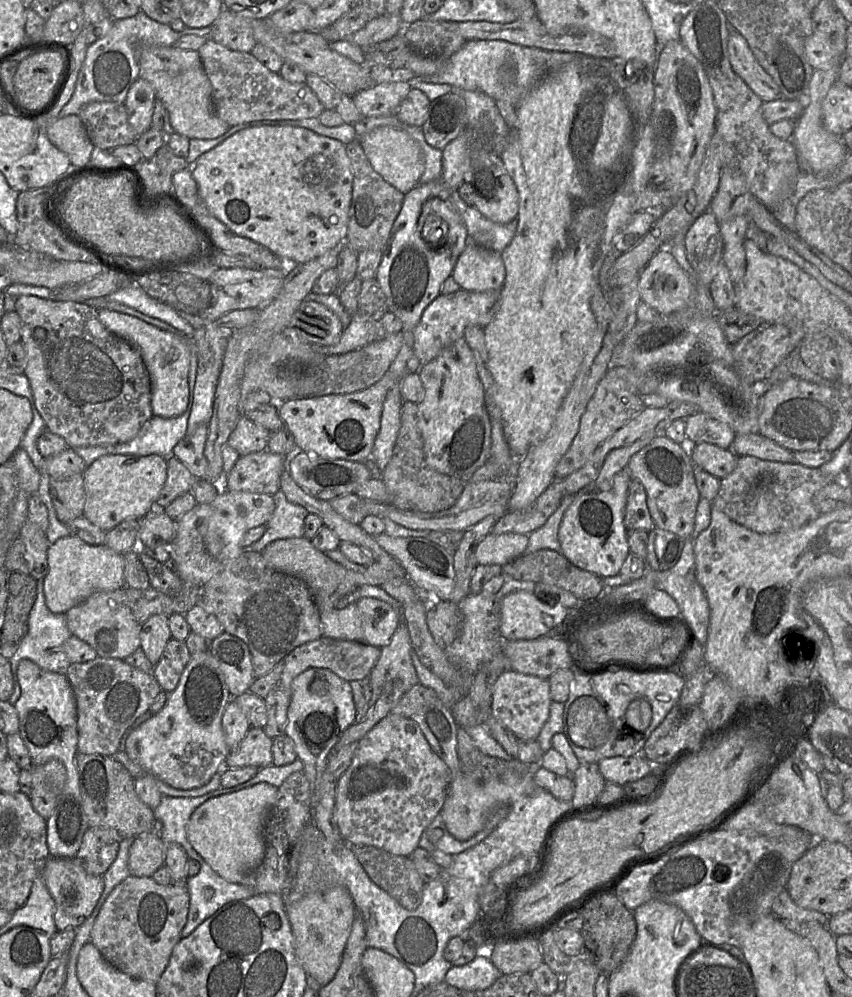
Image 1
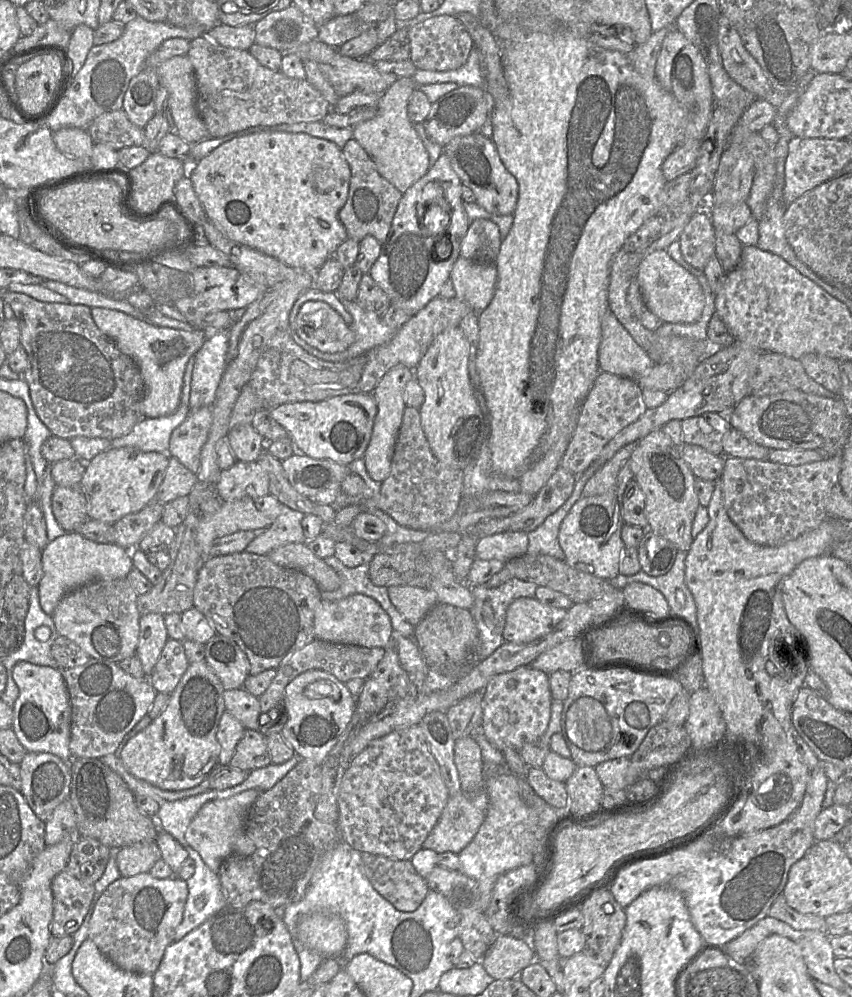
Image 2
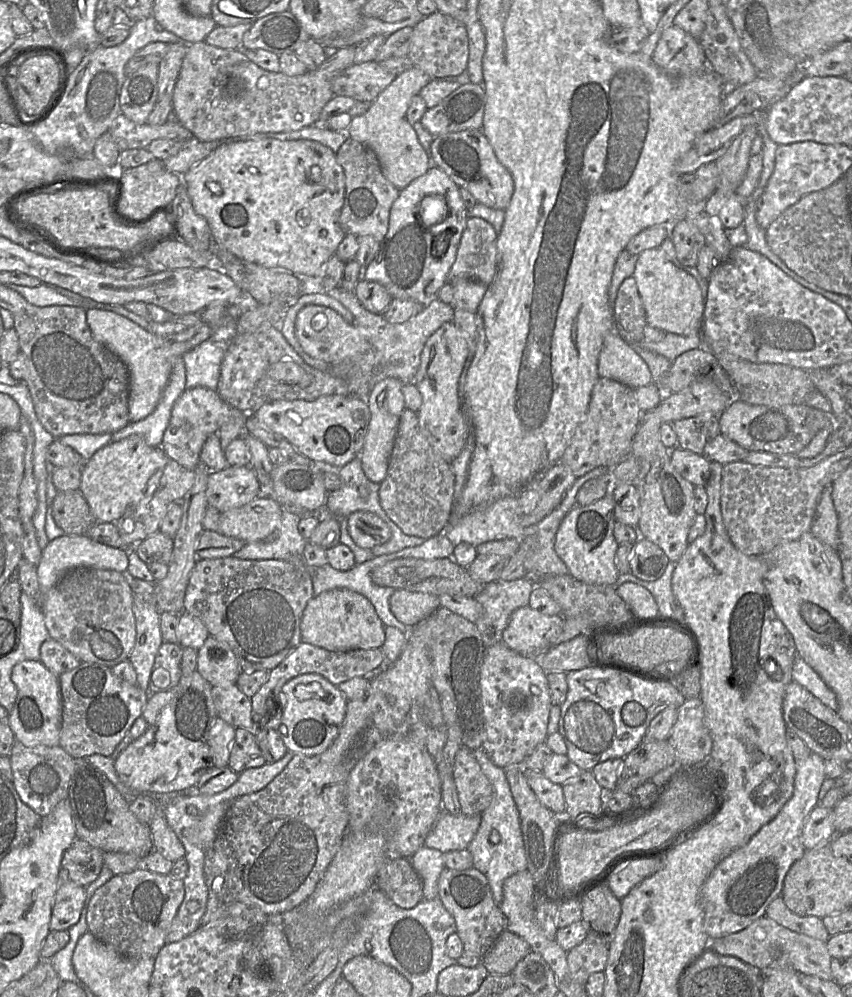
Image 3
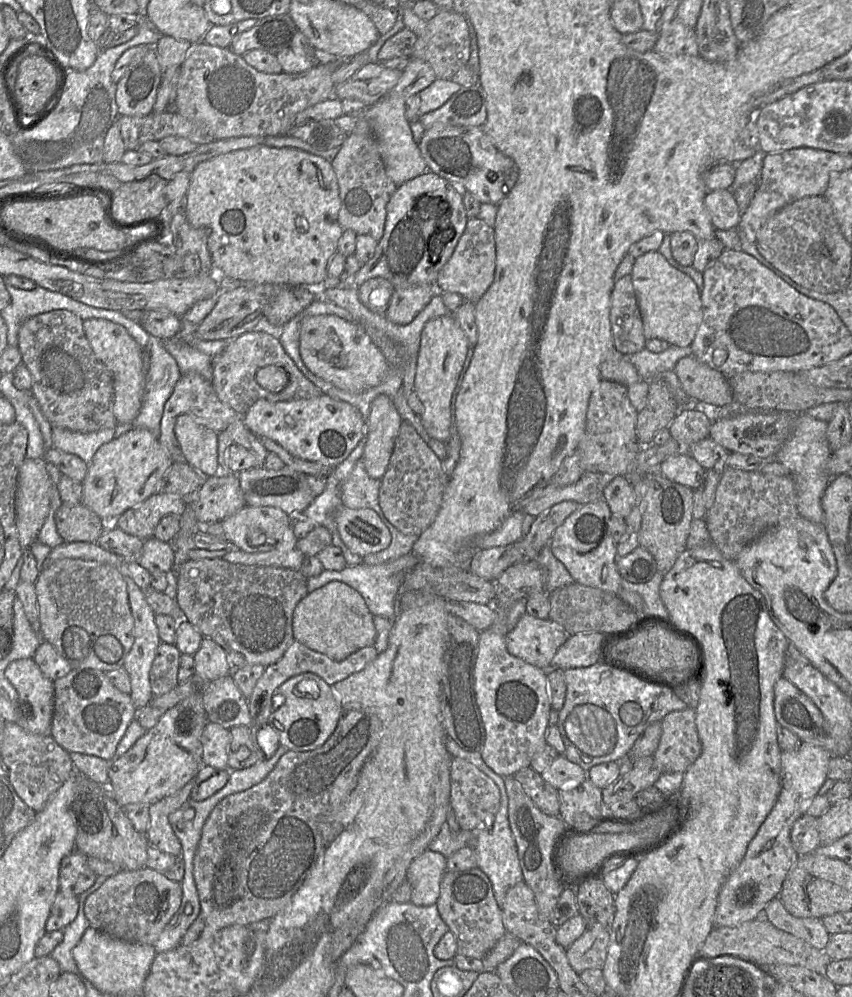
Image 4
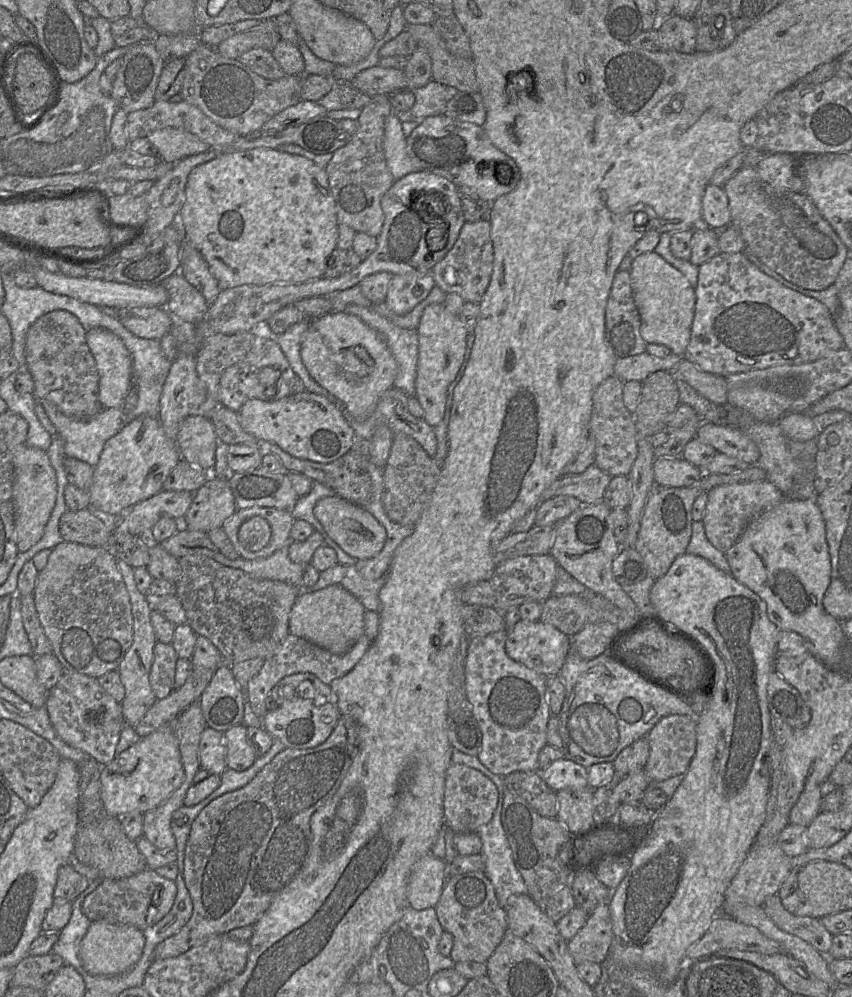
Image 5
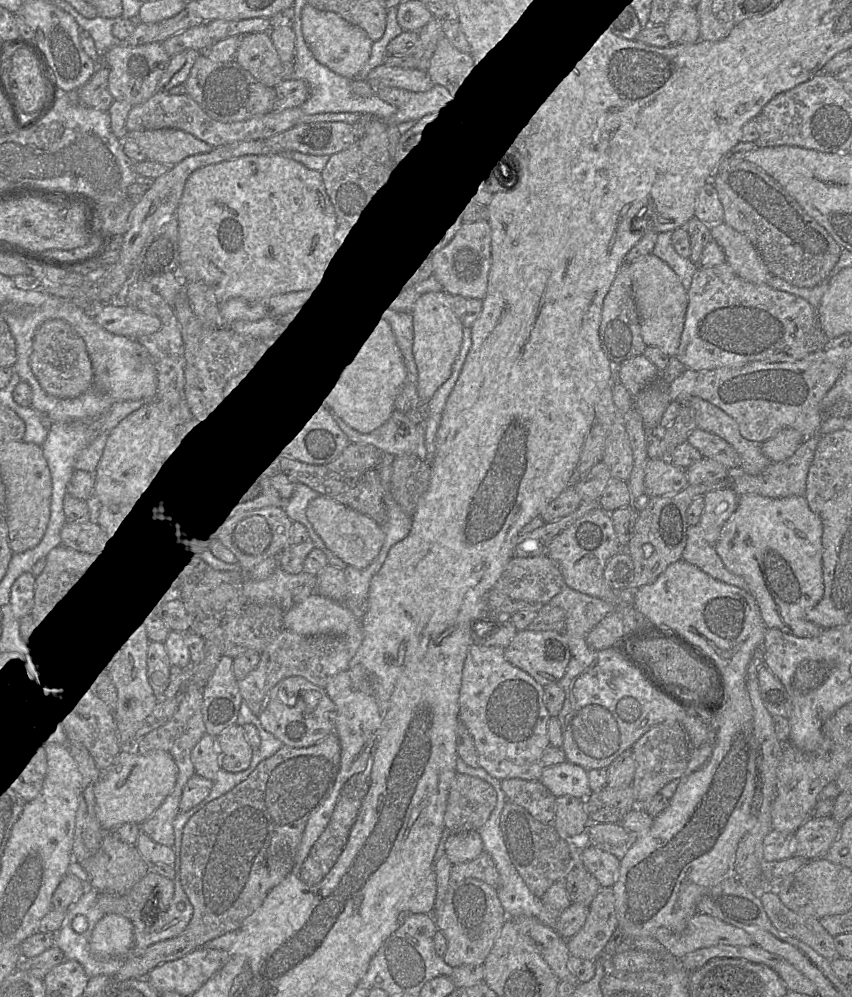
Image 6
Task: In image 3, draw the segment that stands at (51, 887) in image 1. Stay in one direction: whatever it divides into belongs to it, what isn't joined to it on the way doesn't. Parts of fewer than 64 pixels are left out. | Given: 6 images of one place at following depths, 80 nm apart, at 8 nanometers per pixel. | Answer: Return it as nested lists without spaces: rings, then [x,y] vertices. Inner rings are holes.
[[[60,869],[58,887],[52,909],[50,931],[67,931],[81,916],[86,898],[86,888],[68,878],[67,872]]]

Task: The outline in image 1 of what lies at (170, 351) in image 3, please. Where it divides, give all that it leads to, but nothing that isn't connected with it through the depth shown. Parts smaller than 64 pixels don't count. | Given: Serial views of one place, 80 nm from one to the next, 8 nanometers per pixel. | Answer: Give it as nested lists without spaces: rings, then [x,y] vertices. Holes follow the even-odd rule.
[[[98,309],[98,317],[108,331],[123,338],[139,351],[151,380],[153,415],[171,418],[182,414],[189,397],[188,374],[191,358],[189,341],[184,336],[162,330],[118,311]]]

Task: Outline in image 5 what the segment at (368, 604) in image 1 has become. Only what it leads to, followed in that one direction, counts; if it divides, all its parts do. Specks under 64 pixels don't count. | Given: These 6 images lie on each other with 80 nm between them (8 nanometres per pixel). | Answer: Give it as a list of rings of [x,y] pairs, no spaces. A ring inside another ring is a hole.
[[[337,584],[313,592],[301,592],[289,615],[289,632],[333,654],[344,654],[364,634],[365,611],[354,595]]]

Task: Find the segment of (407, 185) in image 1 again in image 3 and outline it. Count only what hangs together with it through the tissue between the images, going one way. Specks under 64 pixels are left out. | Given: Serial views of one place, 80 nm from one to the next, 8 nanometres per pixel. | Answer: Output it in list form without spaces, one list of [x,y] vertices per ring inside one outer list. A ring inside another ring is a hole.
[[[415,66],[398,74],[363,114],[352,118],[346,130],[348,137],[366,145],[376,154],[383,175],[398,190],[402,190],[414,179],[425,174],[432,166],[430,156],[420,144],[412,124],[406,118],[412,97],[419,94],[431,80],[427,73]]]

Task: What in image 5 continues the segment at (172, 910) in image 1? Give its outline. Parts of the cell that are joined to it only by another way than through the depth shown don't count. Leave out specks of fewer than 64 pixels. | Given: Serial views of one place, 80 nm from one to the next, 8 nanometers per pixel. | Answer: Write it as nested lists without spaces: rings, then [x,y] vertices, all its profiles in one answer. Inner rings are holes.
[[[147,868],[127,878],[103,880],[97,889],[85,898],[82,912],[91,922],[108,920],[132,925],[143,931],[158,923],[171,910],[176,894],[175,881]]]

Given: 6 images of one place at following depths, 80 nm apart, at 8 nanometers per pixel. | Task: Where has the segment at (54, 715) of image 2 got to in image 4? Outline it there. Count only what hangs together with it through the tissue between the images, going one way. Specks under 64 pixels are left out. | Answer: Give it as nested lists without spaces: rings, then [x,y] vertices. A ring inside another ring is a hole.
[[[19,659],[11,662],[5,670],[5,677],[18,693],[15,723],[29,733],[50,736],[54,713],[54,681],[43,675],[33,659]]]

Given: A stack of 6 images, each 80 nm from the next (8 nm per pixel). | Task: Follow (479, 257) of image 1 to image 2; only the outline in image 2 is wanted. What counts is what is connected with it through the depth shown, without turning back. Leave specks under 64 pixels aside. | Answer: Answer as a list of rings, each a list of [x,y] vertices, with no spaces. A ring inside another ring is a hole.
[[[459,257],[450,273],[455,297],[479,313],[490,303],[497,281],[494,263],[479,263]]]

